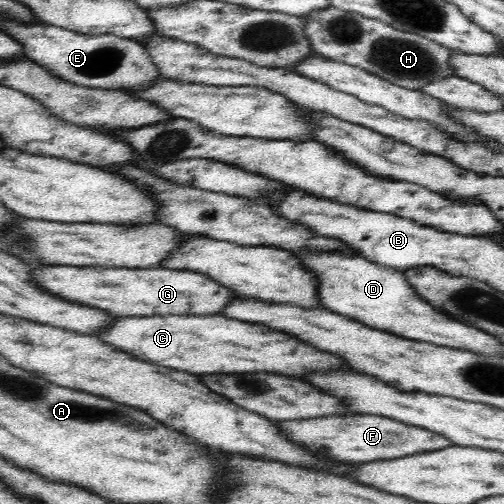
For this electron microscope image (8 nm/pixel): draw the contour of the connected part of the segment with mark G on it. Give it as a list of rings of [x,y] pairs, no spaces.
[[[40,268],[34,270],[36,280],[50,292],[88,304],[94,308],[108,310],[118,318],[128,316],[222,316],[224,308],[238,296],[218,284],[216,280],[190,270],[120,270],[120,268]]]

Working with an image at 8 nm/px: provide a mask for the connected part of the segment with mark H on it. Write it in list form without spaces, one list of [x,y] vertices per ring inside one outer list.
[[[332,6],[325,12],[306,18],[305,24],[315,54],[362,68],[372,76],[401,88],[422,91],[427,85],[456,76],[454,67],[450,65],[451,51],[425,36],[396,30],[378,20],[340,11]]]

